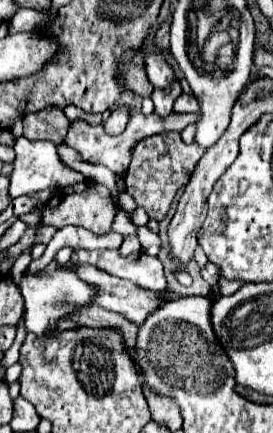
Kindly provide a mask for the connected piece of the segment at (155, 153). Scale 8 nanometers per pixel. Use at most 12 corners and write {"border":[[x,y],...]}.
{"border":[[180,134],[136,144],[128,194],[162,220],[204,148]]}

